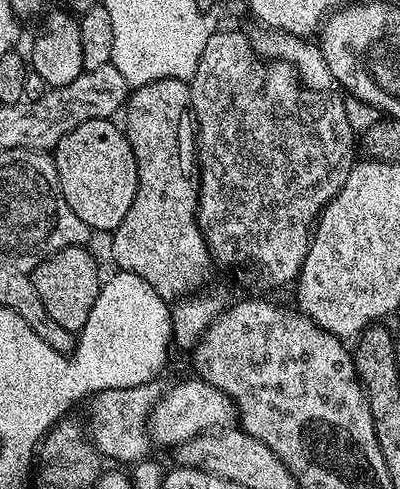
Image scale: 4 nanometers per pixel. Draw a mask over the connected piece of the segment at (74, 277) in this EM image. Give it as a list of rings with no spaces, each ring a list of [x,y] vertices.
[[[86,246],[61,249],[41,261],[29,275],[31,284],[37,289],[37,297],[41,297],[41,305],[45,305],[45,313],[49,313],[61,329],[72,333],[78,333],[85,321],[89,321],[89,312],[93,310],[93,301],[97,301],[101,286],[99,267],[87,250]]]

